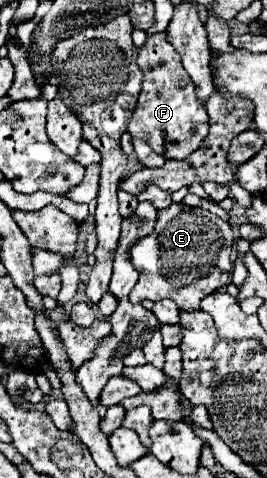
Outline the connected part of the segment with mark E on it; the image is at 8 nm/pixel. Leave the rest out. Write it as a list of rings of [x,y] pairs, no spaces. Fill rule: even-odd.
[[[182,202],[170,204],[160,210],[160,218],[154,232],[132,246],[130,260],[140,272],[140,280],[130,292],[132,304],[142,300],[164,300],[170,298],[180,310],[196,310],[204,296],[216,292],[230,282],[234,268],[232,262],[232,228],[228,222],[220,220],[202,208],[192,208]]]

